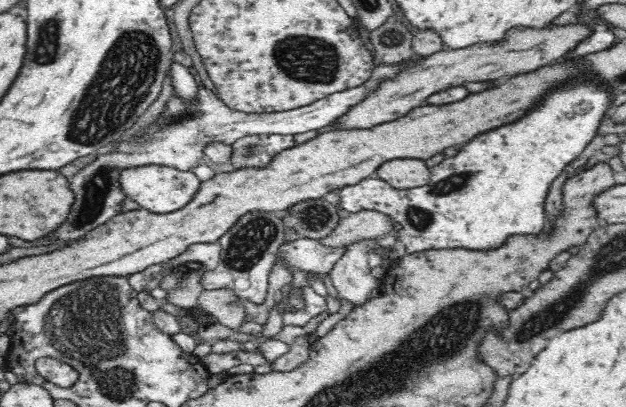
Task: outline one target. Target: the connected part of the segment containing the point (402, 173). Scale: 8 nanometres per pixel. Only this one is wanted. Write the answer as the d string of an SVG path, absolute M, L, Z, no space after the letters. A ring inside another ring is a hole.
M401 159L383 163L373 177L386 181L395 189L411 189L429 183L431 171L423 160Z

